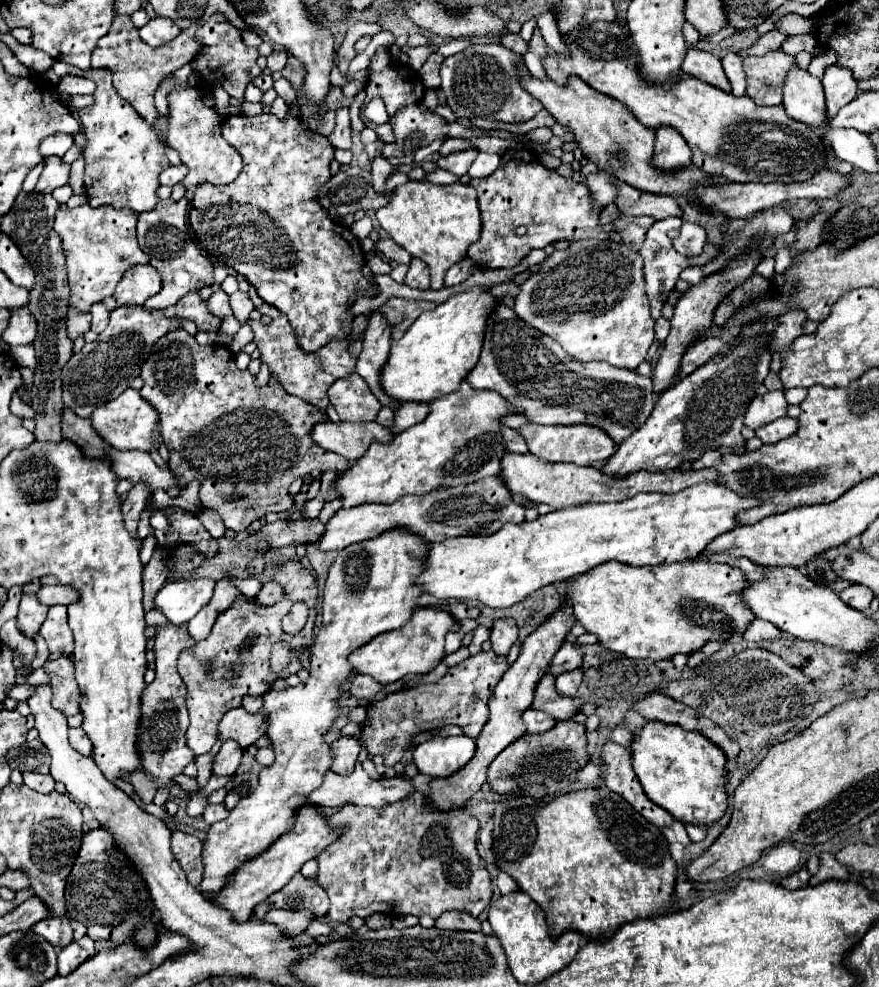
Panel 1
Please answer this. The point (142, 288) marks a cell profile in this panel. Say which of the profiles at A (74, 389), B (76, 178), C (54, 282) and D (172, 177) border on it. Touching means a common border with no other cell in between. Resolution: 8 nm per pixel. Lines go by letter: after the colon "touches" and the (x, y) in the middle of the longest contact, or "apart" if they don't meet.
A: touches (129, 304)
B: apart
C: apart
D: apart

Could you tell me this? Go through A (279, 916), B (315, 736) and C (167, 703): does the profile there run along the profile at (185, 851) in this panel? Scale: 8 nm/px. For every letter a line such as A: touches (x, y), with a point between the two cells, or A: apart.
A: apart
B: touches (202, 864)
C: apart

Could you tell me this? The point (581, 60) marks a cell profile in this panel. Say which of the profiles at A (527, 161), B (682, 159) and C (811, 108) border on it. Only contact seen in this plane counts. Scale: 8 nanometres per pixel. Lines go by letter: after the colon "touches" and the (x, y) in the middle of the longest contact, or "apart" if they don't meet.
A: apart
B: touches (680, 135)
C: touches (797, 120)

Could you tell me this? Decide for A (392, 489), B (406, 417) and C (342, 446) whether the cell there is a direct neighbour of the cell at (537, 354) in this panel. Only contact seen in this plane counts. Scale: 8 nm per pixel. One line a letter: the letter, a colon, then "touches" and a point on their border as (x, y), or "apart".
A: touches (494, 392)
B: apart
C: apart

